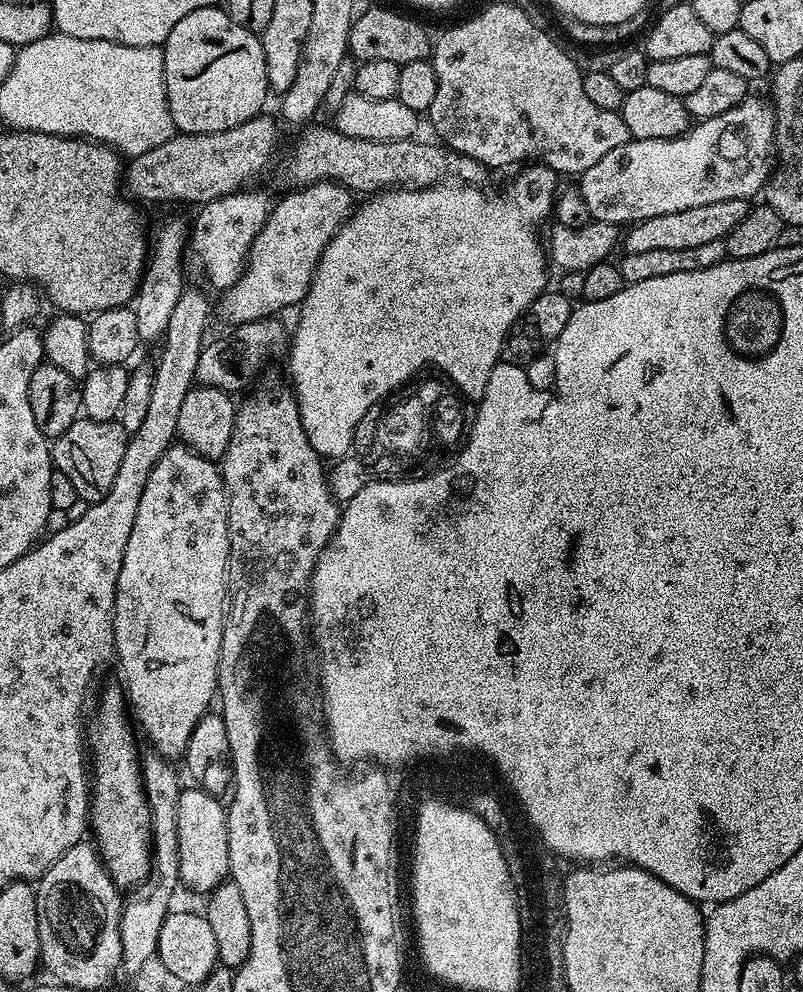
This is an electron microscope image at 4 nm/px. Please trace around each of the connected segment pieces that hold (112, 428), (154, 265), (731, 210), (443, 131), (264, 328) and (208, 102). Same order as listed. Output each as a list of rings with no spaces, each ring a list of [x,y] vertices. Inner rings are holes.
[[[78,418],[61,436],[55,437],[50,448],[52,463],[55,471],[74,482],[80,498],[95,502],[106,498],[110,486],[114,486],[118,465],[122,463],[122,454],[126,454],[129,439],[129,433],[116,420],[94,422],[87,418]]]
[[[176,216],[160,233],[150,248],[150,259],[144,269],[144,279],[136,289],[131,310],[138,318],[138,334],[141,341],[159,341],[164,331],[170,326],[170,314],[174,314],[174,306],[178,298],[182,298],[186,287],[184,281],[184,251],[190,248],[190,224],[182,217]]]
[[[730,198],[722,202],[710,202],[710,206],[694,206],[690,210],[646,218],[633,223],[623,233],[623,251],[627,254],[642,254],[646,250],[690,250],[705,242],[723,240],[730,234],[730,230],[734,230],[734,226],[738,226],[738,222],[742,222],[742,218],[746,218],[749,207],[749,201]]]
[[[492,4],[489,8],[482,9],[477,16],[472,16],[469,20],[464,20],[461,24],[446,29],[440,37],[437,35],[432,46],[430,59],[434,66],[434,74],[438,74],[438,94],[435,96],[430,110],[426,113],[427,123],[428,120],[432,123],[433,130],[441,136],[437,137],[452,151],[474,158],[489,170],[504,168],[507,164],[521,163],[520,165],[523,165],[525,162],[539,162],[546,168],[554,169],[557,174],[564,175],[565,172],[566,175],[576,178],[586,170],[590,170],[590,166],[594,166],[594,162],[600,161],[605,154],[610,154],[610,150],[627,144],[630,139],[626,130],[626,122],[620,117],[619,112],[601,110],[599,106],[594,106],[594,102],[590,102],[586,90],[582,90],[584,73],[572,61],[571,55],[567,51],[563,52],[522,9],[515,8],[512,4]]]
[[[265,318],[249,324],[238,324],[229,332],[232,333],[225,340],[216,340],[213,344],[212,341],[205,343],[203,350],[200,351],[196,371],[197,385],[237,394],[236,392],[242,391],[248,383],[251,385],[261,375],[260,364],[271,356],[283,357],[290,348],[290,332],[289,329],[284,329],[280,318]]]
[[[223,7],[186,14],[162,47],[166,98],[177,133],[193,136],[230,130],[265,111],[270,89],[260,36],[238,26]]]

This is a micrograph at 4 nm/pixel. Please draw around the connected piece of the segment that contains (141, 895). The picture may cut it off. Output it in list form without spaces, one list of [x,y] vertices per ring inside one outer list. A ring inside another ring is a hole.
[[[159,754],[145,755],[142,760],[144,773],[144,792],[148,796],[148,807],[152,809],[152,846],[154,849],[154,871],[143,884],[127,893],[120,914],[120,937],[122,938],[122,958],[120,963],[123,971],[140,972],[148,959],[156,956],[158,934],[162,930],[162,922],[168,917],[172,904],[172,891],[180,884],[180,859],[178,858],[178,798],[182,791],[180,776],[171,759]]]

